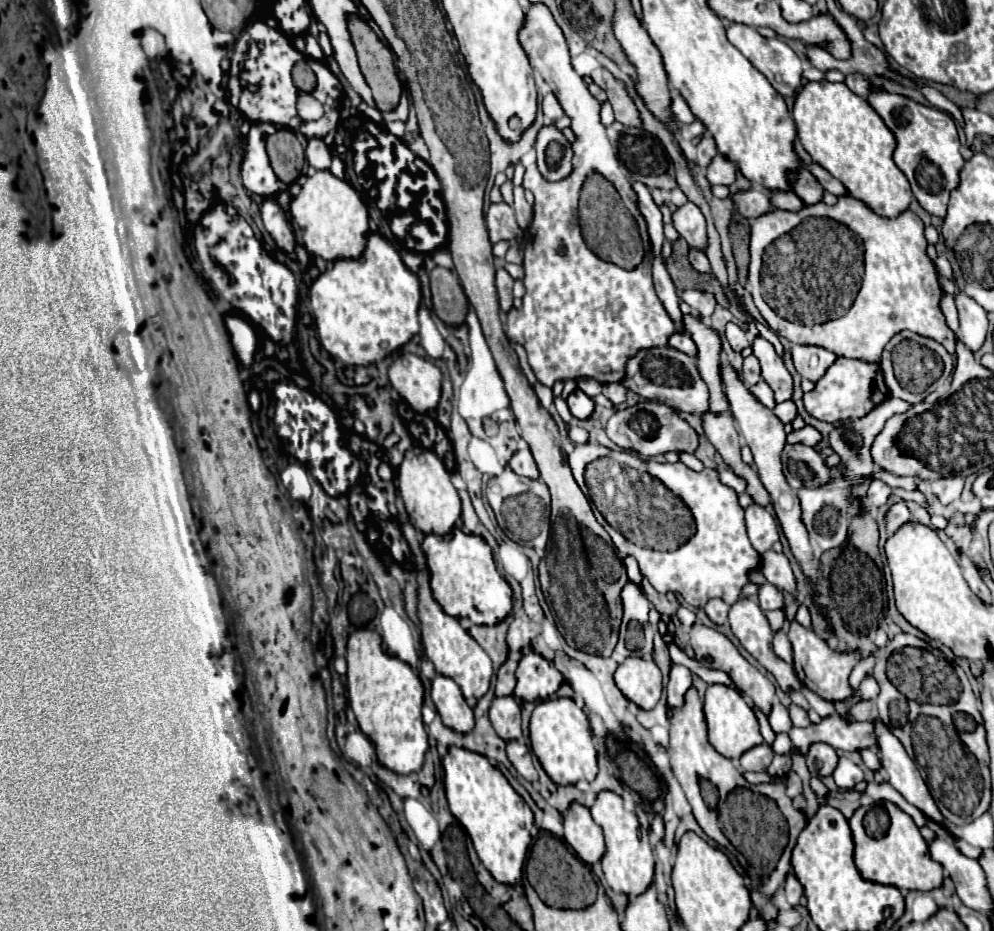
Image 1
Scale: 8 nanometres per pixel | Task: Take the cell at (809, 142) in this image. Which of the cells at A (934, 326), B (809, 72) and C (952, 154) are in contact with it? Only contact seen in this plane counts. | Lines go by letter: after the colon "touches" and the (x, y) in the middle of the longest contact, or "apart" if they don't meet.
A: touches (873, 210)
B: touches (813, 81)
C: touches (889, 130)

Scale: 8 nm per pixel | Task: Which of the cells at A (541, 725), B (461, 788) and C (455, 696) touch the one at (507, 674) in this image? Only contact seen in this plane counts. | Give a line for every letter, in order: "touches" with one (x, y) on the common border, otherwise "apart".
A: apart
B: apart
C: apart

